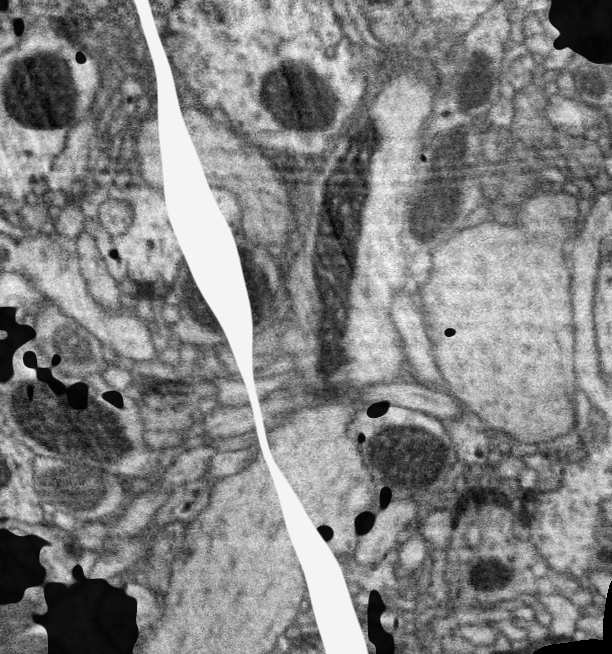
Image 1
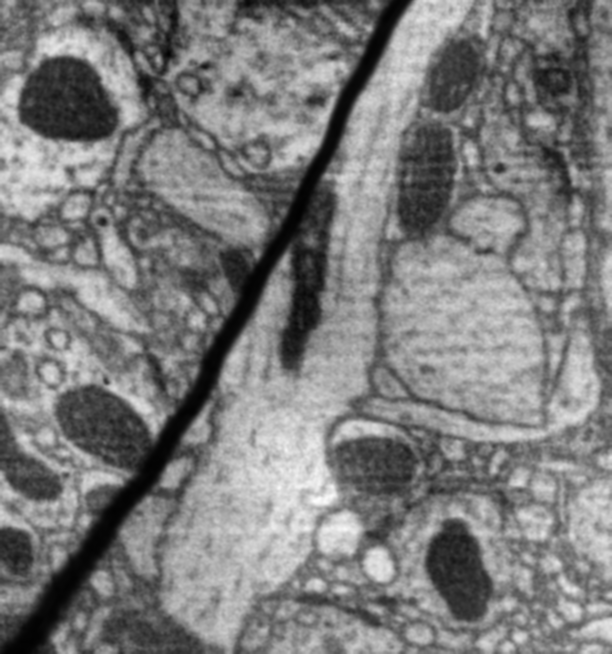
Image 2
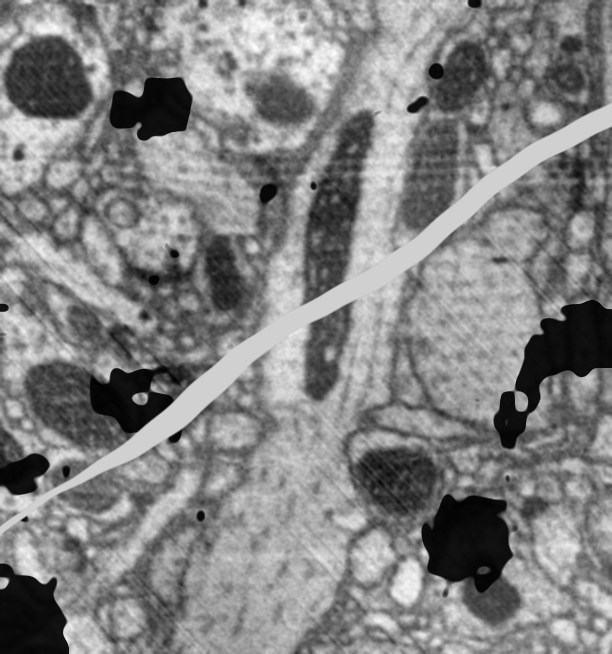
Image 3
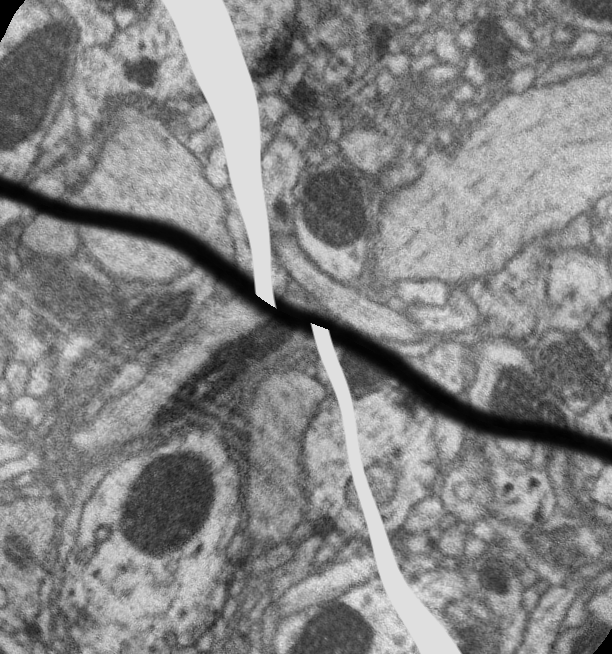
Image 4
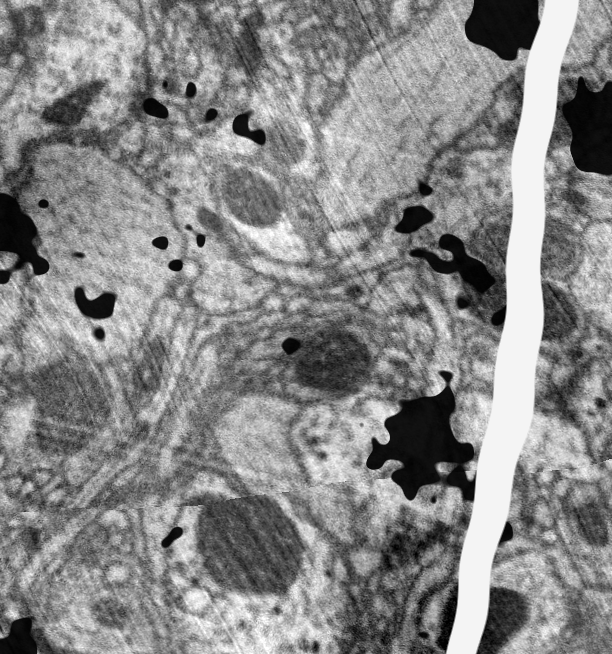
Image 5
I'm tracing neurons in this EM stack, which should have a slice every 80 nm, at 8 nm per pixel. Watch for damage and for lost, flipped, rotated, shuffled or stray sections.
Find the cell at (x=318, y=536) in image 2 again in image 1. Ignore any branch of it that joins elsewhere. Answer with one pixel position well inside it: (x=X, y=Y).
(x=379, y=532)

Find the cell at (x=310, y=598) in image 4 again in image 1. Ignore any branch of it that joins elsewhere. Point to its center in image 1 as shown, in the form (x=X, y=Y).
(x=73, y=162)

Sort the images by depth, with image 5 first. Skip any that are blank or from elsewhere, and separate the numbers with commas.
5, 4, 1, 3, 2

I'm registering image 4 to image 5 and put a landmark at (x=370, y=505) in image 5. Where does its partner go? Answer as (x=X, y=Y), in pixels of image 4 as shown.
(x=292, y=495)

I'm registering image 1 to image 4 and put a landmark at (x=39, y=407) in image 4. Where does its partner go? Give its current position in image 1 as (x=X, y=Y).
(x=471, y=106)

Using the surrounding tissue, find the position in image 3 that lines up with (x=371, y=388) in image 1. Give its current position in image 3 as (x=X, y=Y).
(x=357, y=406)

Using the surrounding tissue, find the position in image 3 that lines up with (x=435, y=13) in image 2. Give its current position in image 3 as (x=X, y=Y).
(x=444, y=19)

